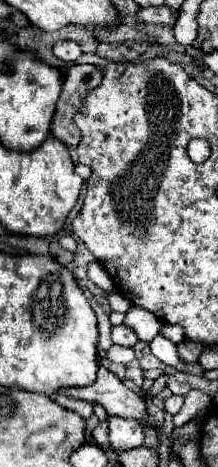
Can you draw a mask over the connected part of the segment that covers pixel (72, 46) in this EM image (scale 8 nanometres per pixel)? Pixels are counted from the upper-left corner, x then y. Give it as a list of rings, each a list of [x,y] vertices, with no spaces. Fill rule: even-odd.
[[[58,39],[54,43],[54,55],[60,57],[62,61],[68,61],[68,63],[74,63],[80,55],[82,55],[82,49],[76,41],[70,41],[70,39]]]

